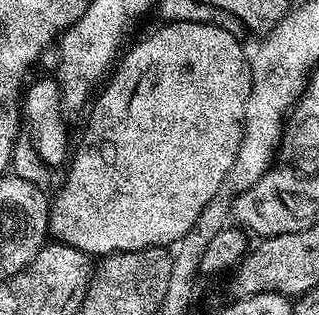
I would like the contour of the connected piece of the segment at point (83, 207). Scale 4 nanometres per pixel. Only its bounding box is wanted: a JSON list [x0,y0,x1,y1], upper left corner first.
[47,22,251,256]

